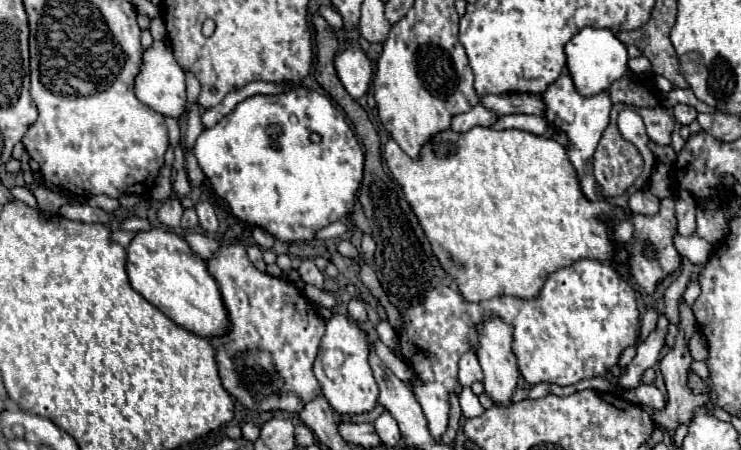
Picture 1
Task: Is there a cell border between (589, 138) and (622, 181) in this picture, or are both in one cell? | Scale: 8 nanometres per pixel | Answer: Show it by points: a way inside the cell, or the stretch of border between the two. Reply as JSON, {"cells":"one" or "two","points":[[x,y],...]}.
{"cells":"two","points":[[602,199],[598,187],[594,183],[592,159],[601,136],[608,127],[612,105]]}

